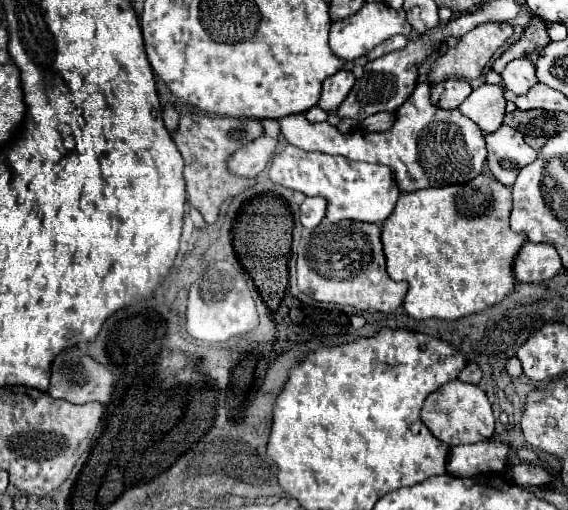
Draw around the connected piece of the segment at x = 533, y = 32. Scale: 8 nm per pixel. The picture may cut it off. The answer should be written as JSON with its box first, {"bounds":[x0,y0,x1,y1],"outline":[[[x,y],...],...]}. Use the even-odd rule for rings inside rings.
{"bounds":[493,16,549,72],"outline":[[[531,16],[529,24],[523,28],[523,34],[517,42],[513,42],[509,46],[509,50],[505,50],[495,62],[493,62],[493,68],[495,72],[503,72],[503,68],[515,60],[515,58],[525,58],[529,56],[531,52],[539,50],[539,48],[545,48],[549,44],[549,34],[547,34],[547,24],[535,16]]]}

